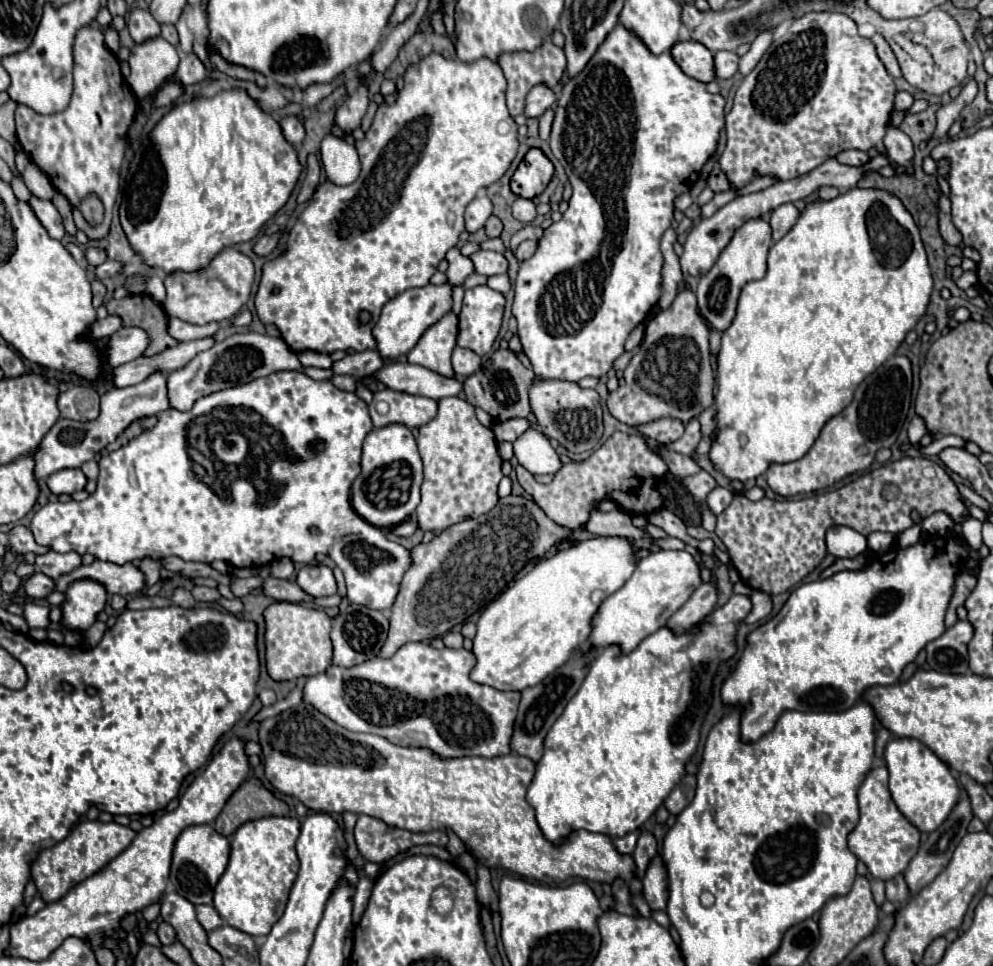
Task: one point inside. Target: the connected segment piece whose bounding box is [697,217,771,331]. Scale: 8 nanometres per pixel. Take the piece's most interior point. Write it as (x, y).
(743, 260)

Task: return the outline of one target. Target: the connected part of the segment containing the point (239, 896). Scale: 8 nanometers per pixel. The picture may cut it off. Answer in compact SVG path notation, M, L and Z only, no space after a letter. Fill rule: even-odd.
M263 817L247 821L235 831L229 865L213 895L215 909L231 927L259 937L269 935L271 927L281 919L289 891L299 873L299 859L295 853L297 837L299 821L295 817Z

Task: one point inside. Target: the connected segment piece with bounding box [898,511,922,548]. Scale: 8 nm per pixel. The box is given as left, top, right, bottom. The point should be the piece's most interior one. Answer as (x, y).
(912, 535)

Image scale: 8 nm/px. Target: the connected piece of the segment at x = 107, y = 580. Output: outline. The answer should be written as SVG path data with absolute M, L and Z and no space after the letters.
M93 561L91 565L81 565L79 569L61 575L55 581L55 589L57 591L65 591L73 581L81 581L81 579L91 579L101 583L109 595L119 593L119 595L135 595L143 589L143 573L133 567L131 563L125 563L125 567L117 567L115 563L101 563L101 561Z

